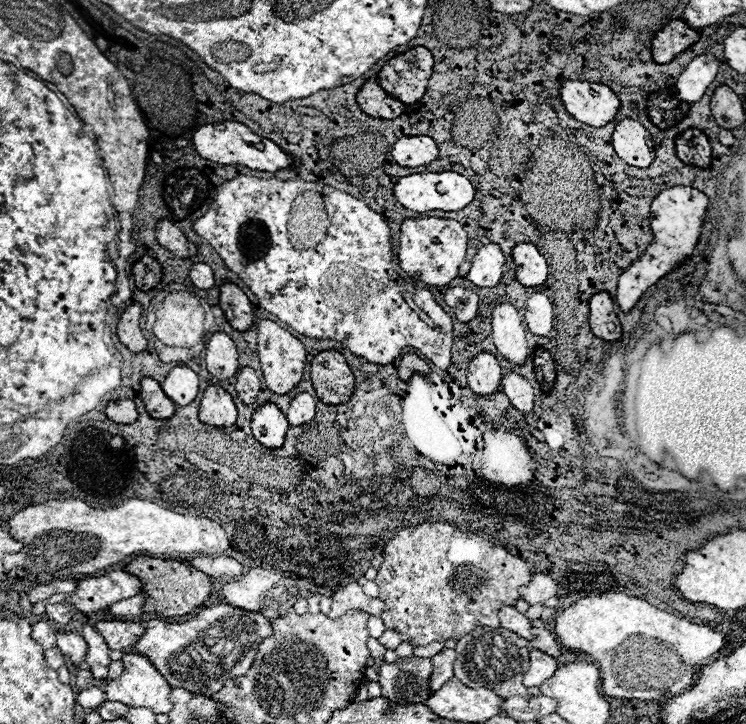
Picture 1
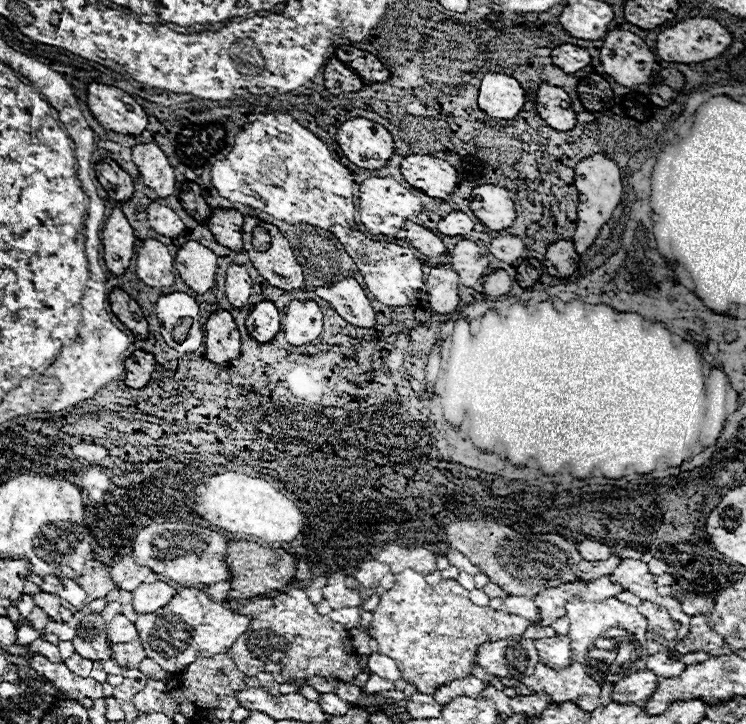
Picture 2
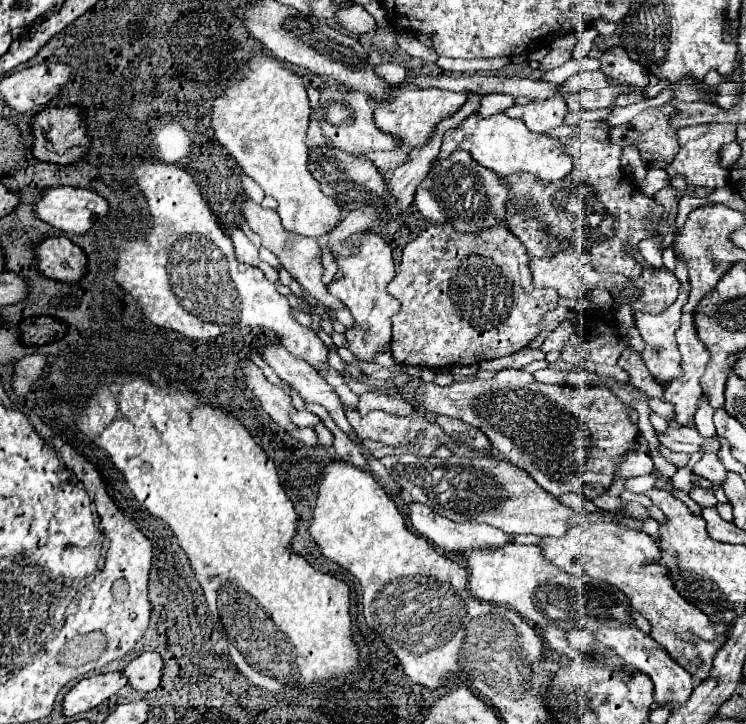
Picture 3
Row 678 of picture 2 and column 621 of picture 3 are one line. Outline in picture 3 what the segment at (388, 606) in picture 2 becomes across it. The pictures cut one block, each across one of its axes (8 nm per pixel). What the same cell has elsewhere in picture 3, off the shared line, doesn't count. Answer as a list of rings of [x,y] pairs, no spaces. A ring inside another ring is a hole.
[[[346,364],[348,376],[364,382],[372,390],[398,396],[412,404],[412,408],[426,408],[428,412],[460,418],[462,422],[480,428],[492,448],[496,448],[502,458],[526,470],[540,488],[552,496],[564,492],[580,492],[586,498],[598,498],[608,492],[616,464],[620,456],[636,448],[634,438],[638,436],[638,426],[626,416],[628,406],[622,404],[608,388],[572,388],[560,384],[536,382],[532,374],[520,370],[500,370],[492,380],[464,380],[450,386],[434,386],[420,380],[418,390],[400,392],[384,390],[388,380],[376,380],[362,374],[354,364]],[[556,454],[572,456],[556,466]]]

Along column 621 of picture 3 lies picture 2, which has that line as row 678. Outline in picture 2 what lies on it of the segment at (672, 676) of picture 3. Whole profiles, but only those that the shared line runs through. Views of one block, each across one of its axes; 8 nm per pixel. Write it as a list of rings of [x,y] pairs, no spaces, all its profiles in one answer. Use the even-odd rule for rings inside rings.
[[[638,670],[630,676],[624,676],[614,684],[612,700],[618,704],[638,704],[642,706],[656,690],[658,678],[650,670]]]

